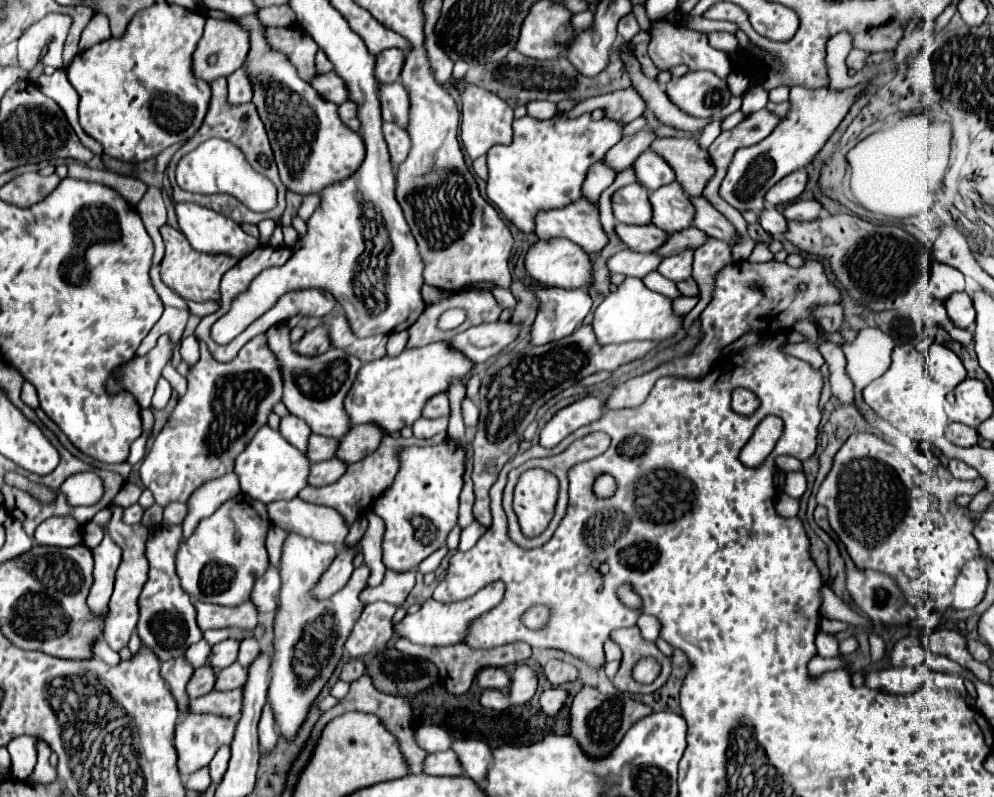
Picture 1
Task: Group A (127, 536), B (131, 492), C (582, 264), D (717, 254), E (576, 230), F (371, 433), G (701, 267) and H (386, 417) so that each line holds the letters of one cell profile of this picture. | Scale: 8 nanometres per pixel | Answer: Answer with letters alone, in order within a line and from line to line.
A
B
C
D G
E
F
H

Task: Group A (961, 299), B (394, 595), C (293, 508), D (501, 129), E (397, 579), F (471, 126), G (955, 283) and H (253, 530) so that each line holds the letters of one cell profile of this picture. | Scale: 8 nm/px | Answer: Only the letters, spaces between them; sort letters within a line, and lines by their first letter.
A
B E
C
D F
G
H

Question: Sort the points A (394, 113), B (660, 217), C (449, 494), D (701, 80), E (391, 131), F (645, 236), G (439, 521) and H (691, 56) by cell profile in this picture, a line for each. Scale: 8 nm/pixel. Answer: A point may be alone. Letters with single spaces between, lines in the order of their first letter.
A
B
C G
D
E
F
H

